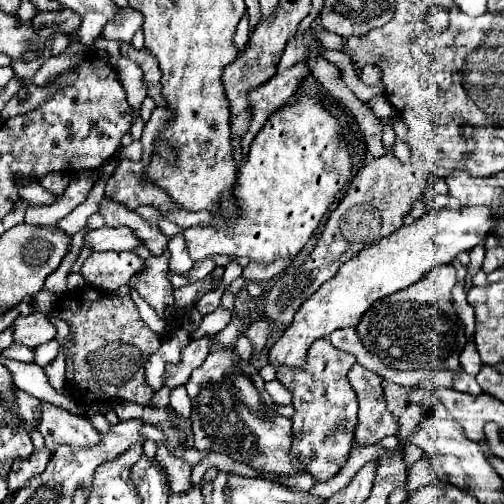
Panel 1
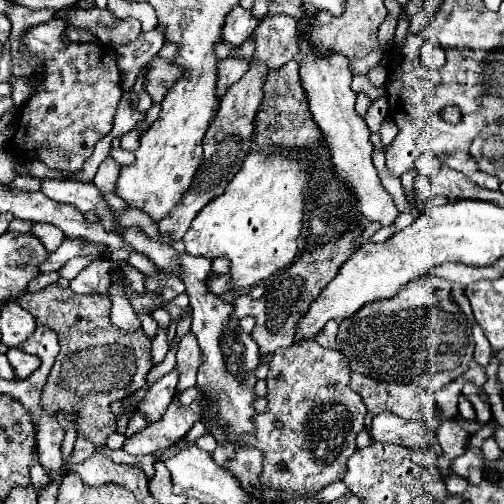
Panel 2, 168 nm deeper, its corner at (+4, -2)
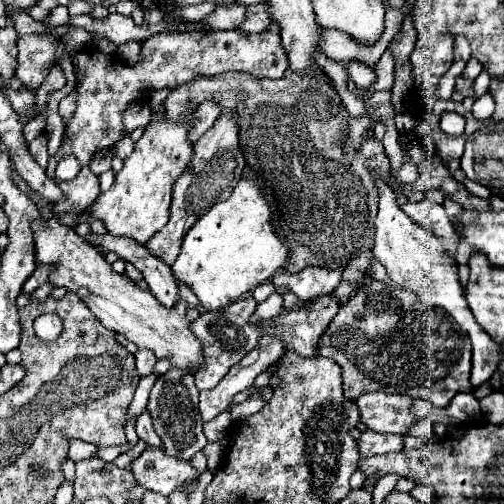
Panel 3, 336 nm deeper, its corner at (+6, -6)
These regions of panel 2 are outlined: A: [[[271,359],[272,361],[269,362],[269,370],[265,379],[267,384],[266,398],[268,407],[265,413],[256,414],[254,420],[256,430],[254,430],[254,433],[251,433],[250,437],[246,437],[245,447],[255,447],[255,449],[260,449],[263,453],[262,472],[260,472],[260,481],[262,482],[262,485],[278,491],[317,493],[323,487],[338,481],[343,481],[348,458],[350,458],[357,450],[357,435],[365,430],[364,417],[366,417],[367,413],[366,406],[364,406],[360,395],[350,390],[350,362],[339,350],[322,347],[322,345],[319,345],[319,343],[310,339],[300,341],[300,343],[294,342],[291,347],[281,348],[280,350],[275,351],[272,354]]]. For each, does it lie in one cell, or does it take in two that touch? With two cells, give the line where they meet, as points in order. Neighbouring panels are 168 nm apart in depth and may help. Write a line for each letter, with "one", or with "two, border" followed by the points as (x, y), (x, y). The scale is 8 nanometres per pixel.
A: one

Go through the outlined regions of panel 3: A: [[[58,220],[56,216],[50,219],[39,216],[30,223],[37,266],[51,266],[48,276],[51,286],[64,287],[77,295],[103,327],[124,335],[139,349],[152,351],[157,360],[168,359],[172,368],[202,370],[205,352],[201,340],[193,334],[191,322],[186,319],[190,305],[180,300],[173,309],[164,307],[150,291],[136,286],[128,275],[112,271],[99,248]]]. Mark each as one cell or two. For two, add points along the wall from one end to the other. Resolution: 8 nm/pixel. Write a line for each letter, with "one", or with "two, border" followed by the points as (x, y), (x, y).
A: one

